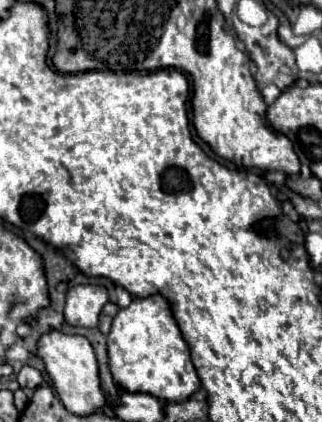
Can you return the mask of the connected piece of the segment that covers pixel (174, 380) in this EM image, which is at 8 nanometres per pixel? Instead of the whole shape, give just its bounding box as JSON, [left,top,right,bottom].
[107,295,199,401]

